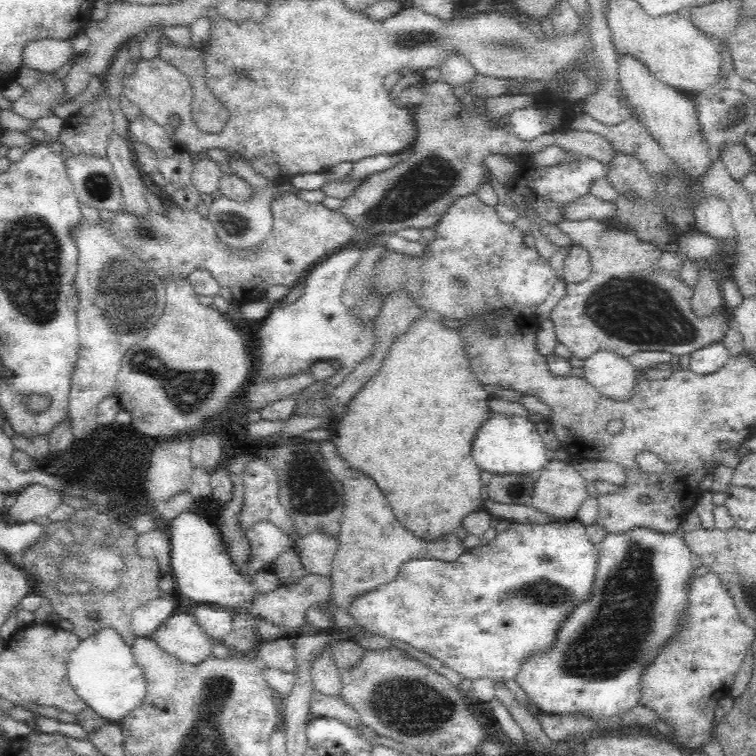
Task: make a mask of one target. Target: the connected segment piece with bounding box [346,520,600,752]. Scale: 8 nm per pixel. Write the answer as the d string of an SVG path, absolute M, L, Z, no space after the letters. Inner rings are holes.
M568 520L568 524L564 526L554 526L554 524L546 524L546 526L530 526L530 524L520 524L520 522L512 522L510 528L502 534L498 534L496 542L492 546L482 546L472 550L472 552L466 552L458 562L436 562L436 560L410 560L406 566L402 566L398 578L392 582L392 584L382 584L378 586L378 590L370 590L370 592L364 592L364 594L356 594L352 596L350 604L348 604L348 616L358 624L362 626L368 634L372 636L382 636L386 640L400 640L400 642L406 642L410 644L412 648L420 650L420 652L426 652L430 656L434 656L436 660L440 660L446 668L458 672L464 680L478 680L478 678L490 678L492 682L496 682L496 690L494 690L494 696L496 700L500 700L500 704L512 714L512 718L518 722L518 726L524 730L524 734L530 738L530 742L534 744L540 744L544 750L554 750L554 742L546 736L546 732L542 730L540 722L516 700L516 694L512 694L510 688L506 688L506 680L516 680L518 674L522 674L522 666L526 666L528 662L532 660L538 660L538 658L550 658L550 654L554 654L554 650L558 650L558 638L562 638L562 630L566 630L566 620L568 616L572 616L576 612L578 606L582 606L584 602L588 602L592 598L592 590L596 586L596 574L598 574L598 562L600 562L600 546L590 542L590 538L586 536L586 526L578 520Z

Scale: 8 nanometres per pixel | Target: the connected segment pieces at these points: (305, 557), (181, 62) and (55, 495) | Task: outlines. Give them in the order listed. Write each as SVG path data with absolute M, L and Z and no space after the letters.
M310 534L306 538L294 540L292 550L304 570L304 576L320 576L320 578L332 576L332 560L336 554L334 538Z
M164 34L154 36L154 46L158 50L160 60L166 60L168 64L176 66L190 80L190 84L194 88L194 100L190 102L190 110L192 110L192 118L194 118L196 128L200 128L202 134L222 132L224 124L228 122L228 110L206 88L204 70L202 70L200 56L198 56L196 48L194 46L190 46L190 48L178 46Z
M28 486L20 490L20 498L16 500L16 504L2 512L2 520L12 526L26 524L32 522L34 516L44 516L60 502L60 492L54 492L46 486Z

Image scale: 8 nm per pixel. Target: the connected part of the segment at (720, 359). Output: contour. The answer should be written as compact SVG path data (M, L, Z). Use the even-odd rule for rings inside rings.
M712 344L708 348L700 348L684 360L684 368L688 368L692 374L698 376L710 376L724 368L730 362L728 348L724 344Z

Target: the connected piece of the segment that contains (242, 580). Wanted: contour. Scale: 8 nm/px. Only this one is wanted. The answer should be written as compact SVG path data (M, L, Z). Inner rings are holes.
M180 514L172 526L172 576L176 576L176 594L190 596L200 606L218 606L232 614L254 614L254 606L260 596L276 594L286 582L278 576L276 568L264 566L258 568L254 574L238 574L232 562L222 556L218 546L218 524L212 522L208 516L196 514Z

